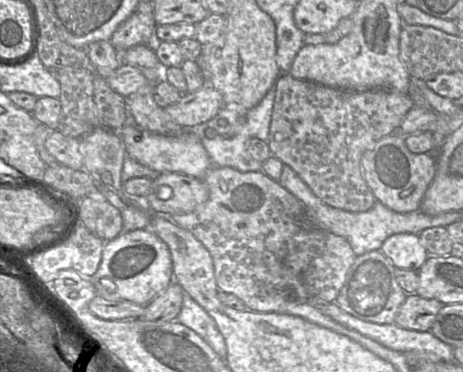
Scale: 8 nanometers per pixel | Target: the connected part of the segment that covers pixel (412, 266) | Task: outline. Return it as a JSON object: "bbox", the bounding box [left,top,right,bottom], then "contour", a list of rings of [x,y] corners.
{"bbox":[380,233,429,271],"contour":[[[412,233],[391,235],[383,242],[380,251],[396,268],[413,271],[418,271],[429,257],[419,236]]]}

